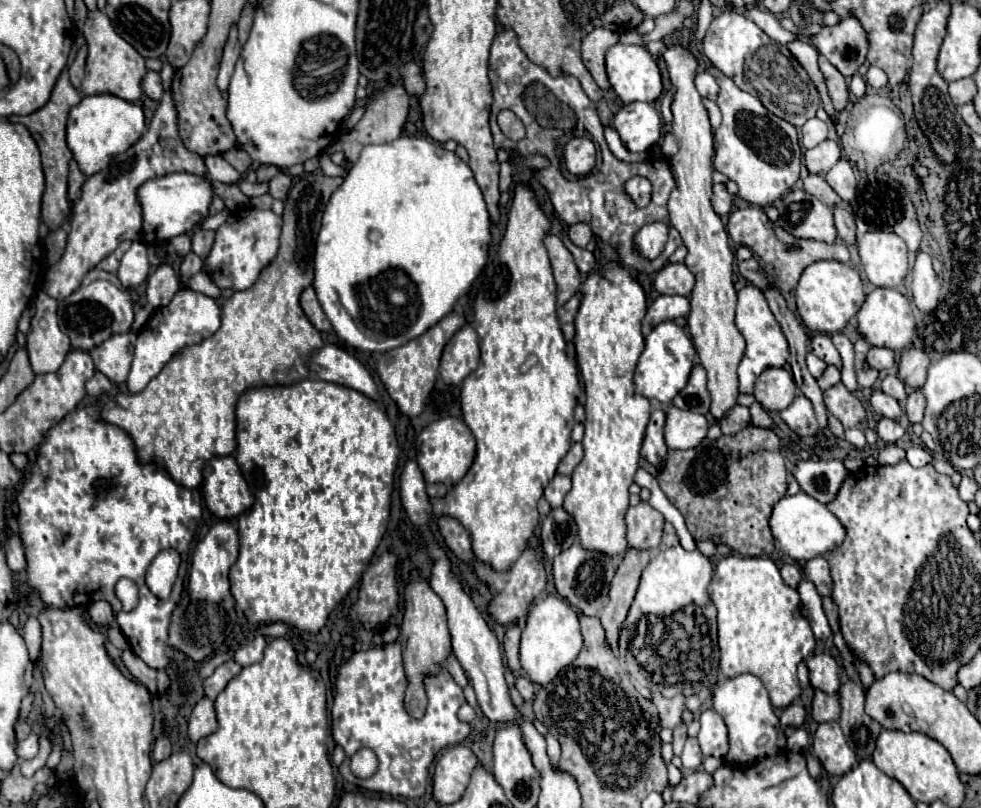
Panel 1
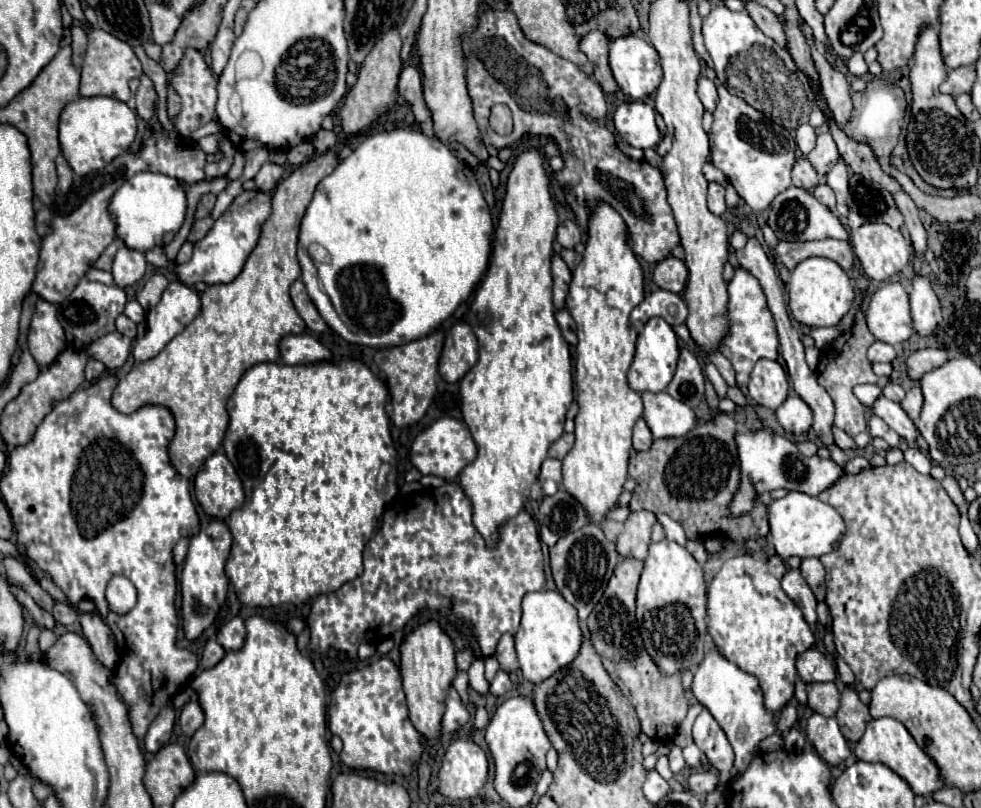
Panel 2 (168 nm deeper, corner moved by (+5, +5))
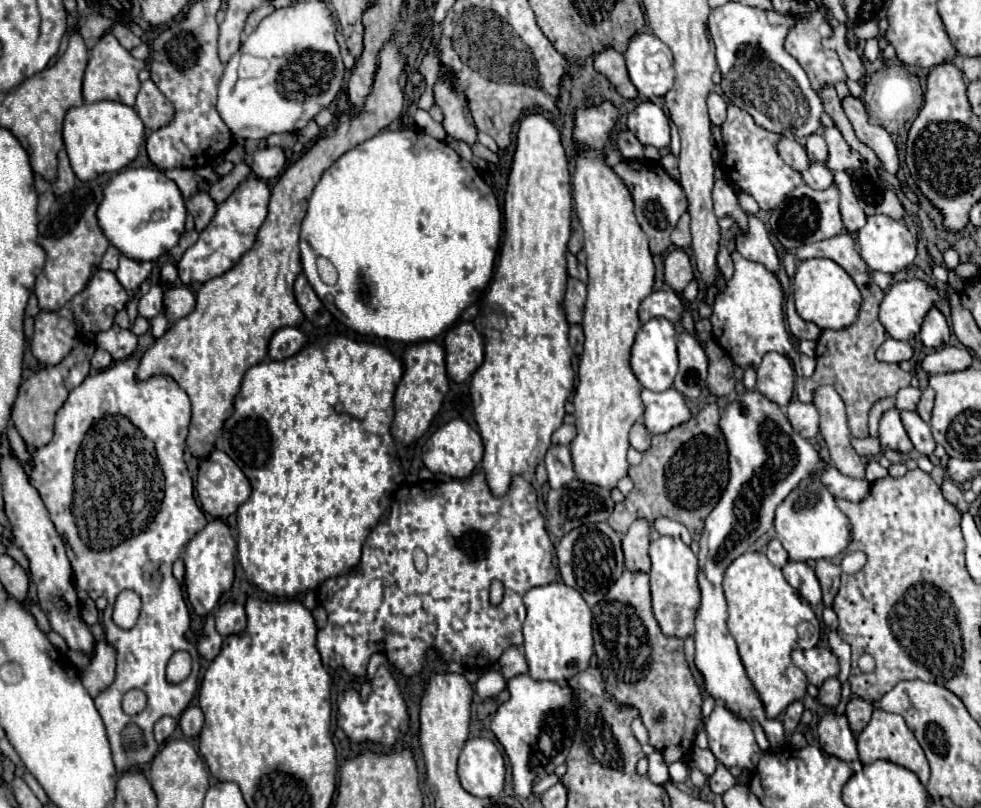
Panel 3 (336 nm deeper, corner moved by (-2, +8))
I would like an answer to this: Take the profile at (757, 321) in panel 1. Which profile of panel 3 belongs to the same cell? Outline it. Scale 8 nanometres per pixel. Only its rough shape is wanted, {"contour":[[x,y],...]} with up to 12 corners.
{"contour":[[739,252],[713,336],[741,370],[793,348],[777,276]]}

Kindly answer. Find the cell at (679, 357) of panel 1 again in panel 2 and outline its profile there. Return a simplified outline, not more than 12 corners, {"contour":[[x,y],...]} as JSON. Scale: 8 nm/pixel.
{"contour":[[652,317],[636,341],[628,385],[660,393],[678,361],[674,329]]}

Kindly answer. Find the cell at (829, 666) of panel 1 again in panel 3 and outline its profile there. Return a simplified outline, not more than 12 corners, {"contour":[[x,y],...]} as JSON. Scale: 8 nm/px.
{"contour":[[827,648],[795,650],[793,664],[821,686],[839,674],[837,656]]}

